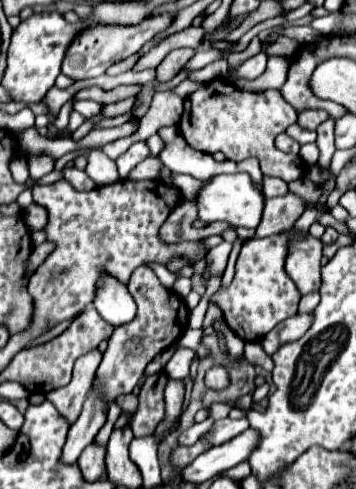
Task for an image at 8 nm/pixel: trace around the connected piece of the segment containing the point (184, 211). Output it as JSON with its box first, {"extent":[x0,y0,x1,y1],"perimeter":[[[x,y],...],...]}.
{"extent":[159,200,229,244],"perimeter":[[[187,200],[185,204],[179,204],[175,206],[175,210],[171,210],[167,222],[159,228],[159,236],[163,238],[163,242],[167,244],[175,244],[175,242],[197,242],[205,236],[211,236],[211,234],[221,234],[223,230],[229,228],[229,224],[221,224],[221,222],[215,222],[207,228],[191,228],[193,220],[197,218],[197,206],[195,206],[195,200]]]}

